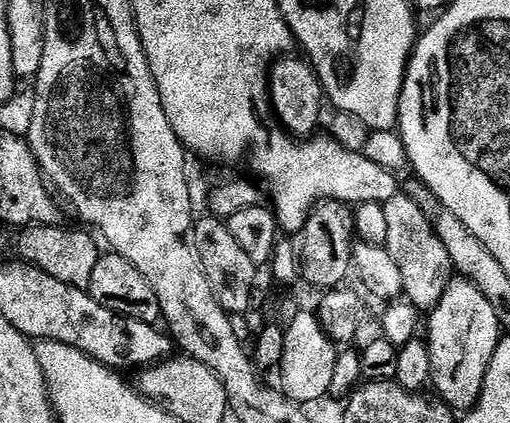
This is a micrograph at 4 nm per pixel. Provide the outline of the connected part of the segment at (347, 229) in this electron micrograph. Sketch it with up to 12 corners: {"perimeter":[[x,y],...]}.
{"perimeter":[[331,200],[308,214],[299,274],[320,290],[353,268],[354,211]]}

